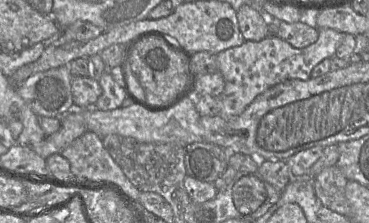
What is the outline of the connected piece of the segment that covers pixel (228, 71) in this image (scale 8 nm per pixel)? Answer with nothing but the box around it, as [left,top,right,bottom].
[217,29,344,119]

